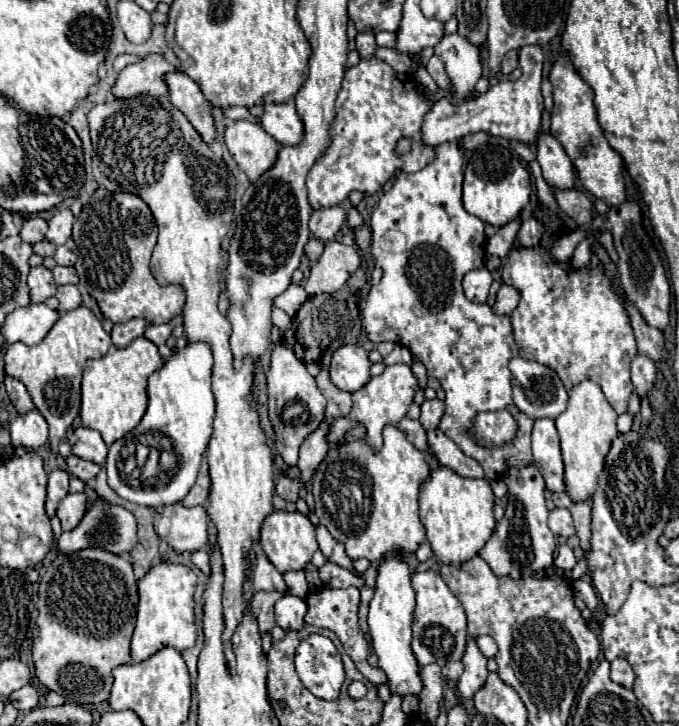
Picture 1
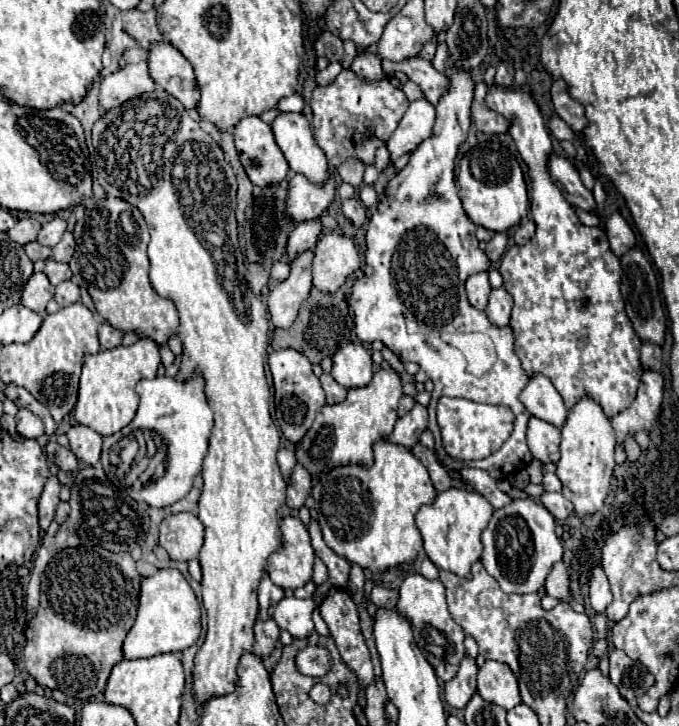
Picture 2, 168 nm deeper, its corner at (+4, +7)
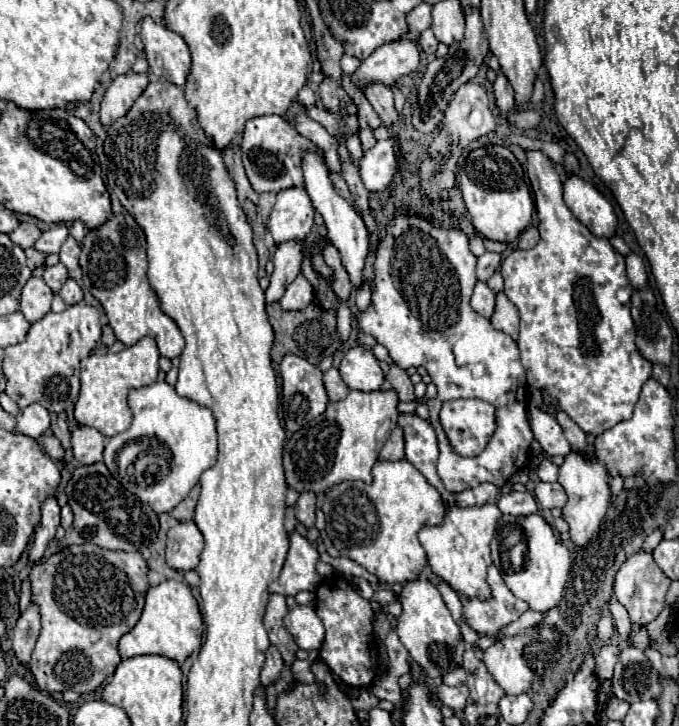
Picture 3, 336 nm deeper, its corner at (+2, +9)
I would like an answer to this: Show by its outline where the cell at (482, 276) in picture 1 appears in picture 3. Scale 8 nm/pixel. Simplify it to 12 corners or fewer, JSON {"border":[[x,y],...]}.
{"border":[[477,282],[471,306],[485,318],[495,308],[495,292]]}

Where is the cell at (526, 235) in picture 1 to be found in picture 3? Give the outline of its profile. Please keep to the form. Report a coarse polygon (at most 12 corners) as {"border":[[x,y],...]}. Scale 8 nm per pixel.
{"border":[[535,226],[525,228],[519,236],[521,250],[539,242]]}

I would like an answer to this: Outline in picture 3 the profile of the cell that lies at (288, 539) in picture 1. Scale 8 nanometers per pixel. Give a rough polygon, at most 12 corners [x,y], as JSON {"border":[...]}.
{"border":[[297,530],[269,592],[313,592],[321,580],[319,552]]}

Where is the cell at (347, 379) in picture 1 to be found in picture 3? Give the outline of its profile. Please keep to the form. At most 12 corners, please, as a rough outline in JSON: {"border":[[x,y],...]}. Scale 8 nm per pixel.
{"border":[[365,346],[349,348],[339,366],[343,382],[379,390],[383,372]]}

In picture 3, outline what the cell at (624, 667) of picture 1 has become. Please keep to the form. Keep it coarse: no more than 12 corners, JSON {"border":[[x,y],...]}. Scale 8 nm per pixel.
{"border":[[619,652],[613,694],[629,704],[657,700],[659,672],[645,652]]}

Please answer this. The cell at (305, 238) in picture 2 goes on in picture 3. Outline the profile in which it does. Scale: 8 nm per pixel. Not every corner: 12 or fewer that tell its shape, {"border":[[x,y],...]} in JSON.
{"border":[[303,240],[281,242],[273,254],[275,272],[265,292],[277,302],[301,272]]}

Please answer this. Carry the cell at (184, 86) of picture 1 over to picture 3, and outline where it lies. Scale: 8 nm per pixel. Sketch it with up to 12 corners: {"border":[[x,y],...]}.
{"border":[[151,18],[141,42],[151,74],[185,86],[185,40]]}

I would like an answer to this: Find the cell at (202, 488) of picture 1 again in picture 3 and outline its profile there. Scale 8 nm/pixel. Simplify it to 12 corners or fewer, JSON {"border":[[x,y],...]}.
{"border":[[197,486],[181,504],[171,510],[171,516],[179,522],[193,520],[199,500]]}

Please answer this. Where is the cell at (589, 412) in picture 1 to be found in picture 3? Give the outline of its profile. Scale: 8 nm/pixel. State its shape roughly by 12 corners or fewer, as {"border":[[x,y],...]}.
{"border":[[587,450],[559,466],[571,540],[587,544],[607,514],[611,474]]}

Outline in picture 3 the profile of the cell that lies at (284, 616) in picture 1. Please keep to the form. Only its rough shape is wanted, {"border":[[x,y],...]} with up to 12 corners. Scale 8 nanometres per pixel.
{"border":[[297,604],[283,622],[299,648],[321,648],[325,638],[313,606]]}

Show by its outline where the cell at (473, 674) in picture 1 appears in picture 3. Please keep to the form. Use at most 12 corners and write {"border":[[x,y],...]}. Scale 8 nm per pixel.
{"border":[[439,686],[437,696],[443,706],[463,710],[469,698],[469,686]]}

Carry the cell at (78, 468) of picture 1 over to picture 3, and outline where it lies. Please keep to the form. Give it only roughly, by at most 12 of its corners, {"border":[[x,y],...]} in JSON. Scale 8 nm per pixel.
{"border":[[53,434],[43,438],[43,448],[55,462],[65,460],[65,450]]}

